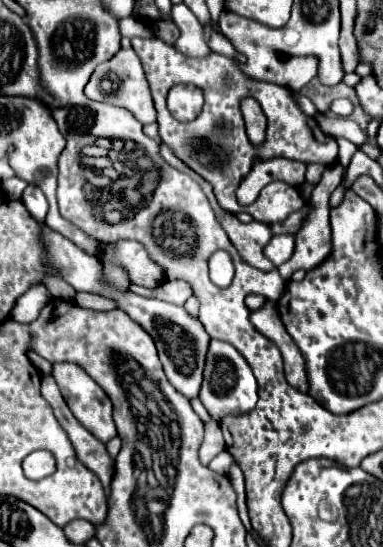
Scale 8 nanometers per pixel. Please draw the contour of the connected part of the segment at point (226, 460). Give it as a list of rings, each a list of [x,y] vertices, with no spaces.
[[[227,450],[222,451],[209,463],[209,467],[215,471],[215,473],[221,473],[221,475],[225,475],[227,471],[229,471],[229,467],[231,467],[231,463],[233,463],[233,457],[229,455]]]

